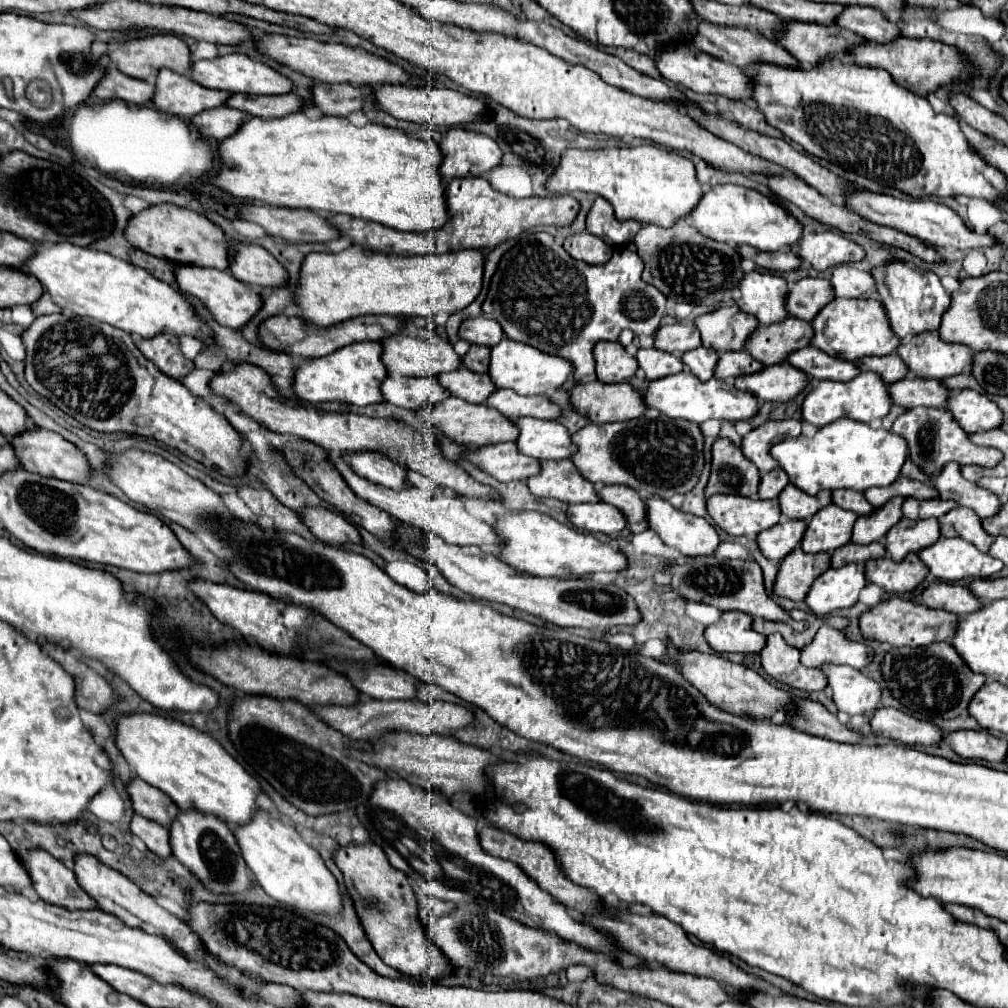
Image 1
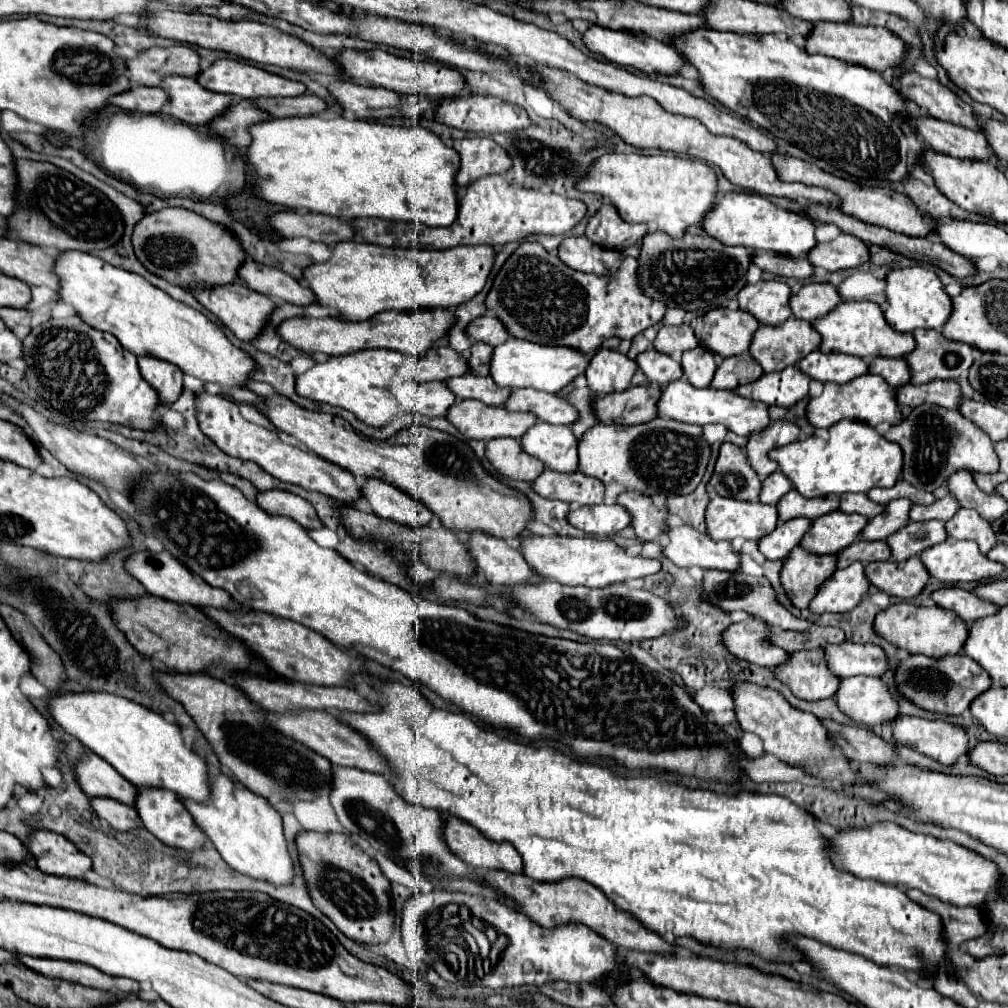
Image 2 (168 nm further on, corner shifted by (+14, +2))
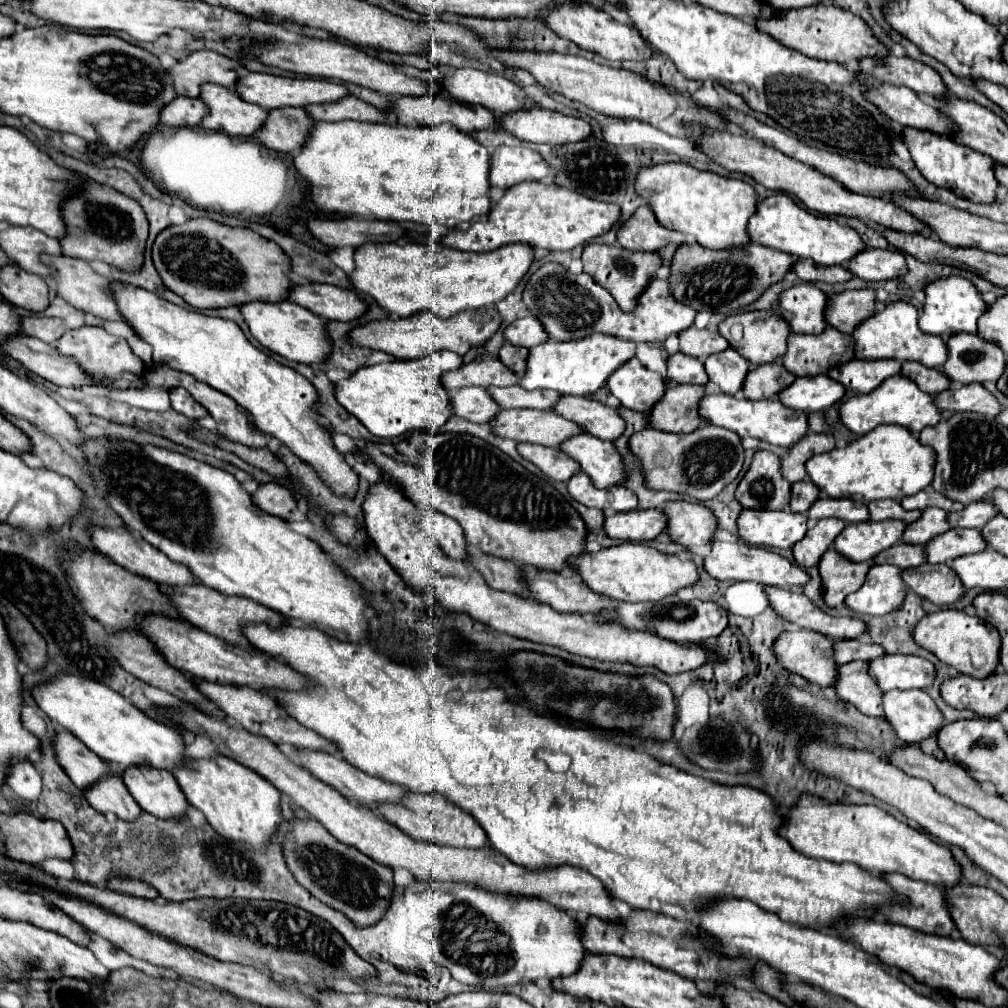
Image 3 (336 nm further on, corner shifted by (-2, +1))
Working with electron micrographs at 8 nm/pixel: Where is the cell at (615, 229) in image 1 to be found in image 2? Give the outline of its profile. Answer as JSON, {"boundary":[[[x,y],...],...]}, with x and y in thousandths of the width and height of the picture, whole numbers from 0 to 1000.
{"boundary":[[[599,201],[595,209],[585,215],[581,235],[599,247],[621,247],[635,241],[643,233],[643,223],[621,221],[607,201]]]}

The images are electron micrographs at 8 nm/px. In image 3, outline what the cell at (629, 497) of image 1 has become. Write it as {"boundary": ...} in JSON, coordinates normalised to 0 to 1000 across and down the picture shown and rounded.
{"boundary":[[[671,496],[671,498],[661,498],[657,508],[663,512],[661,530],[665,532],[667,538],[687,544],[702,540],[706,536],[710,514],[700,502]]]}

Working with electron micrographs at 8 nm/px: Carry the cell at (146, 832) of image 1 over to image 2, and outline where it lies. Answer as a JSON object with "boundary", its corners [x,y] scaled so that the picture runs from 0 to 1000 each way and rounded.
{"boundary":[[[91,791],[89,799],[91,799],[93,807],[99,813],[107,814],[117,824],[129,824],[129,822],[139,818],[139,811],[135,809],[135,803],[125,799],[125,797],[115,795],[115,793],[109,793],[109,791]]]}

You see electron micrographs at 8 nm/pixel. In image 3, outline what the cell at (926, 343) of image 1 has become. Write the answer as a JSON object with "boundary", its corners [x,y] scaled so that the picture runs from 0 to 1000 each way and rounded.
{"boundary":[[[952,329],[942,333],[940,339],[940,357],[935,367],[946,381],[978,379],[990,377],[998,363],[998,351],[984,339],[970,335],[968,331]]]}

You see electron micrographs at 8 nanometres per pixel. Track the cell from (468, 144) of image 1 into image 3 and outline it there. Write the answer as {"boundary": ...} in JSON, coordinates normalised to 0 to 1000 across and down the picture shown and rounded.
{"boundary":[[[498,145],[486,157],[486,183],[500,188],[520,179],[538,179],[550,173],[540,157],[522,145]]]}

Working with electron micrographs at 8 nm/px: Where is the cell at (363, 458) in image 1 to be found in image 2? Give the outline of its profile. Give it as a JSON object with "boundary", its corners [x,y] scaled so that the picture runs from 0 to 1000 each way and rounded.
{"boundary":[[[363,475],[363,495],[375,513],[391,517],[395,521],[419,525],[429,517],[427,505],[411,497],[405,489],[389,485],[379,475]]]}

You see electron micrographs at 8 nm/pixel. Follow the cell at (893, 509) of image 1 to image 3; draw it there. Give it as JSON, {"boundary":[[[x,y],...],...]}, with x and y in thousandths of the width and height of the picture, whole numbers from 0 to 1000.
{"boundary":[[[917,504],[915,514],[901,520],[901,524],[897,526],[895,538],[899,538],[899,540],[919,540],[921,536],[925,536],[927,532],[931,532],[938,526],[942,526],[942,522],[938,518],[938,508],[933,506],[933,504]]]}

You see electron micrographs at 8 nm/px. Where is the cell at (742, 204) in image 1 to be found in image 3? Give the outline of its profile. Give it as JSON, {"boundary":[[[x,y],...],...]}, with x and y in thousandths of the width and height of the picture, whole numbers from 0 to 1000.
{"boundary":[[[768,192],[752,202],[750,210],[742,218],[742,234],[750,242],[788,252],[792,256],[804,256],[810,262],[817,262],[817,264],[837,262],[839,258],[843,258],[845,254],[849,254],[859,246],[849,228],[831,222],[825,216],[800,210],[782,192]]]}

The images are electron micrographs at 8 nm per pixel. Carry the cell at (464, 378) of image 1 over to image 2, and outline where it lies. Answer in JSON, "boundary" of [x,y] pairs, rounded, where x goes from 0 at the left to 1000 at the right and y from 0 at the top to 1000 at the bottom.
{"boundary":[[[458,372],[456,376],[444,376],[444,382],[454,396],[474,396],[482,402],[500,402],[508,390],[508,386],[494,384],[488,374]]]}

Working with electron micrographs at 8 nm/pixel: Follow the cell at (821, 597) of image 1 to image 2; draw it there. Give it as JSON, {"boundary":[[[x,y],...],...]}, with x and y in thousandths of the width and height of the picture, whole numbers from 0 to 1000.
{"boundary":[[[849,557],[839,564],[831,564],[829,570],[813,582],[813,590],[810,590],[802,602],[808,608],[841,608],[853,598],[853,592],[861,588],[861,582],[863,576],[857,568],[857,559]]]}

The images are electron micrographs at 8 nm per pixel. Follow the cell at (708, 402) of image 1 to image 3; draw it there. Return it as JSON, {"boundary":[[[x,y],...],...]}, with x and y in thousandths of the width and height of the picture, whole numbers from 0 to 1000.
{"boundary":[[[700,391],[692,401],[692,409],[700,419],[726,427],[734,435],[746,433],[746,435],[760,437],[764,440],[778,442],[778,444],[790,440],[802,429],[800,411],[794,407],[790,409],[786,405],[780,405],[774,397],[742,397],[742,395],[732,395],[724,391]]]}

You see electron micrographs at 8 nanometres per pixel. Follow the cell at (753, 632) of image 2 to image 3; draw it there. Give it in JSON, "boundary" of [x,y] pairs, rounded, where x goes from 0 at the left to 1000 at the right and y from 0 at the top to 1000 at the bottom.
{"boundary":[[[778,625],[766,641],[766,647],[782,667],[800,673],[812,681],[825,681],[831,659],[825,653],[825,637],[804,625]]]}

